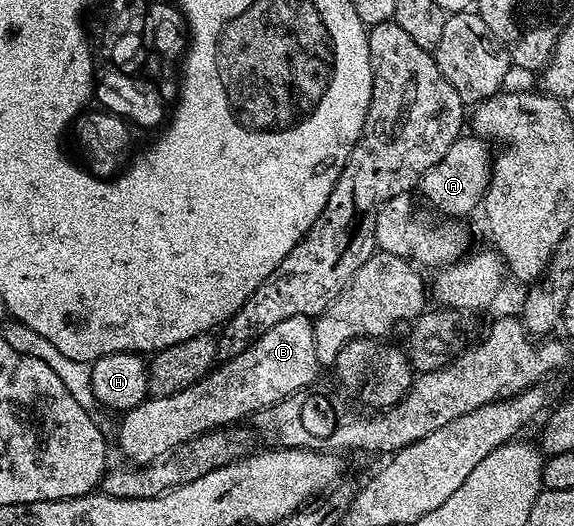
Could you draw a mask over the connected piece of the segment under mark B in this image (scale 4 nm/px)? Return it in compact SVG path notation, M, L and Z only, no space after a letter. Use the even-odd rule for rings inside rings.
M307 315L287 317L275 329L267 329L243 353L224 360L195 385L171 397L149 397L137 407L124 412L125 419L115 431L128 462L133 465L153 463L181 443L224 428L236 419L248 420L257 411L283 401L297 390L309 389L317 379L319 364L315 357L313 319Z

